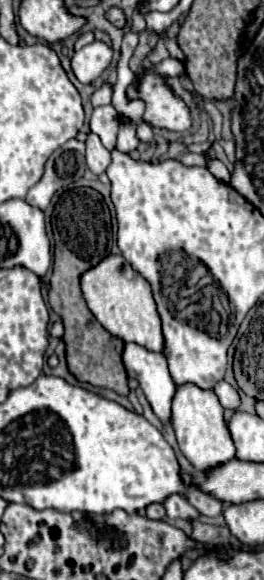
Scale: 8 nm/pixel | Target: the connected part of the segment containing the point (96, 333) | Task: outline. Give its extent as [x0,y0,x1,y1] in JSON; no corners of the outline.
[48,187,130,395]

